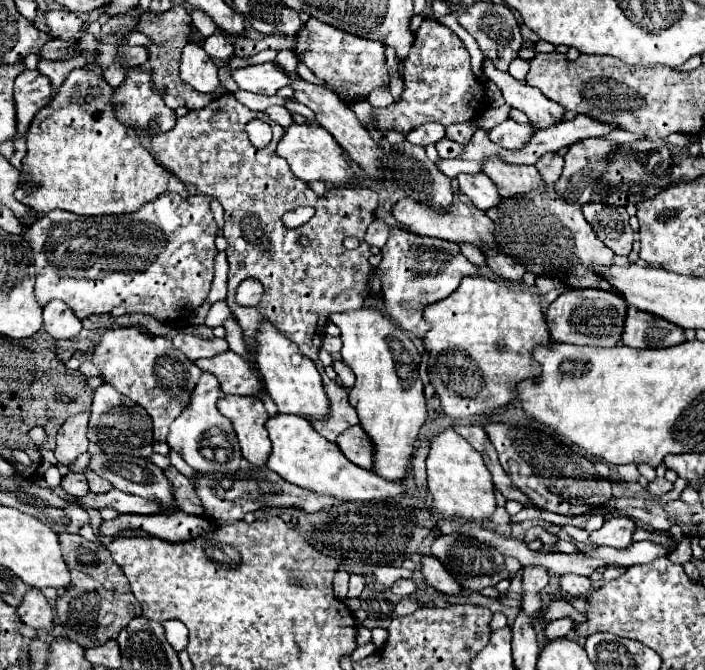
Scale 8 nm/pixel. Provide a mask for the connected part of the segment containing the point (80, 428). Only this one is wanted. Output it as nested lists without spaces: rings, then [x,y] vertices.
[[[88,413],[72,415],[64,421],[64,425],[56,435],[56,449],[54,449],[58,463],[70,465],[80,453],[88,449],[86,427],[88,427]]]

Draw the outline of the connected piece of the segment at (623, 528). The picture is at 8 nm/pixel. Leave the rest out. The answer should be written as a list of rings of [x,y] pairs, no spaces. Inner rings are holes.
[[[610,517],[604,521],[602,529],[590,533],[590,543],[594,545],[610,545],[616,549],[624,549],[632,545],[632,533],[636,525],[628,517]]]

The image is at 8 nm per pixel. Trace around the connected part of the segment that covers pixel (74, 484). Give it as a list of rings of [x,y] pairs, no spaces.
[[[68,473],[62,477],[62,489],[66,495],[70,497],[84,497],[88,493],[88,483],[86,483],[86,477],[84,473]]]

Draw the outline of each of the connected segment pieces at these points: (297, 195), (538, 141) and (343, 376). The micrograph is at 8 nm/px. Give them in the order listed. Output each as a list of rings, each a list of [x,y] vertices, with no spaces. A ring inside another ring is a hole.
[[[232,93],[222,95],[220,99],[212,101],[208,107],[200,109],[200,111],[188,111],[184,117],[180,117],[176,121],[176,127],[168,133],[160,133],[160,137],[150,137],[150,149],[156,153],[156,159],[160,165],[164,165],[168,171],[172,171],[180,181],[184,181],[186,185],[194,185],[200,193],[210,195],[214,199],[218,199],[224,207],[224,237],[228,241],[228,263],[230,263],[230,271],[228,271],[228,307],[234,313],[236,321],[240,323],[240,327],[244,329],[244,337],[246,341],[250,341],[250,351],[254,351],[254,331],[256,325],[260,323],[260,319],[268,319],[270,323],[274,323],[286,337],[290,337],[292,341],[296,341],[296,345],[300,347],[300,351],[312,359],[318,367],[318,371],[322,373],[322,383],[324,383],[324,391],[328,395],[330,401],[330,413],[326,419],[314,419],[308,417],[310,425],[328,441],[334,441],[342,431],[346,431],[352,425],[358,425],[358,417],[356,417],[356,409],[352,409],[348,405],[348,393],[344,387],[338,387],[336,381],[330,381],[324,375],[324,367],[318,359],[318,351],[320,351],[320,333],[324,331],[326,319],[336,313],[336,311],[348,311],[348,309],[360,309],[366,295],[368,295],[368,279],[372,275],[368,257],[370,257],[370,247],[364,241],[366,229],[368,225],[374,221],[376,217],[376,209],[378,209],[378,195],[376,191],[368,189],[368,187],[334,187],[334,189],[326,189],[324,195],[316,195],[306,183],[298,181],[292,171],[288,169],[288,163],[276,155],[276,145],[278,139],[282,137],[282,127],[276,125],[266,113],[260,111],[252,111],[248,107],[244,107],[242,103],[238,103],[234,99]],[[252,119],[260,119],[264,123],[268,123],[274,131],[272,141],[264,147],[264,149],[256,149],[250,141],[248,135],[244,131],[246,123]],[[300,205],[310,205],[316,209],[314,217],[298,227],[298,229],[286,229],[280,221],[280,217]],[[300,237],[308,239],[308,245],[302,247],[300,245]],[[346,237],[356,237],[360,241],[358,249],[348,251],[344,249],[344,239]],[[244,279],[258,279],[264,287],[264,297],[258,305],[254,307],[242,307],[236,303],[236,289]]]
[[[576,115],[576,119],[562,121],[560,125],[554,125],[552,129],[536,129],[536,137],[532,137],[532,141],[516,153],[506,151],[504,161],[510,164],[534,165],[534,161],[542,153],[558,151],[586,137],[604,137],[614,129],[620,129],[620,125],[602,123],[588,115]]]
[[[334,361],[334,363],[332,363],[332,367],[334,367],[334,371],[338,373],[338,377],[340,377],[342,385],[344,385],[346,389],[350,389],[350,387],[354,385],[354,373],[344,365],[344,361]]]

